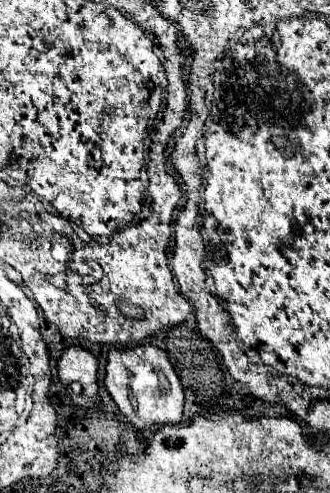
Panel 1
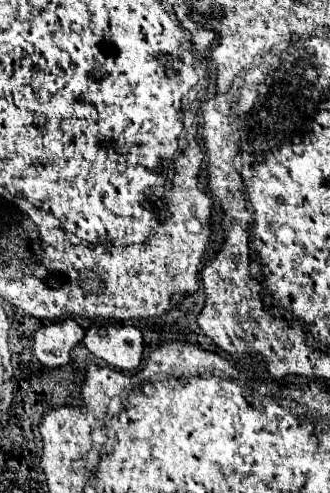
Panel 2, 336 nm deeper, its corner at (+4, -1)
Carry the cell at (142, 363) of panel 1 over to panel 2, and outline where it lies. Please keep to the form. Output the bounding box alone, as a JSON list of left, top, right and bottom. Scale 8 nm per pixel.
[84,325,142,369]

